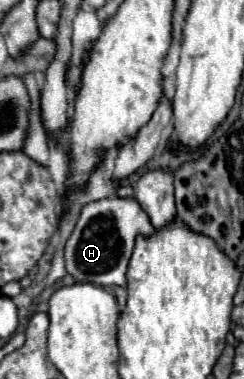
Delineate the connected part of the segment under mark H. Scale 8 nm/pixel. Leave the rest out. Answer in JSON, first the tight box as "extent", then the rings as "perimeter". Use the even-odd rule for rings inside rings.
{"extent":[66,197,156,287],"perimeter":[[[114,197],[88,203],[82,209],[74,233],[66,241],[66,271],[76,281],[86,281],[102,287],[126,287],[126,267],[134,249],[134,241],[138,235],[152,237],[154,231],[156,229],[152,227],[148,215],[142,211],[136,199]]]}

